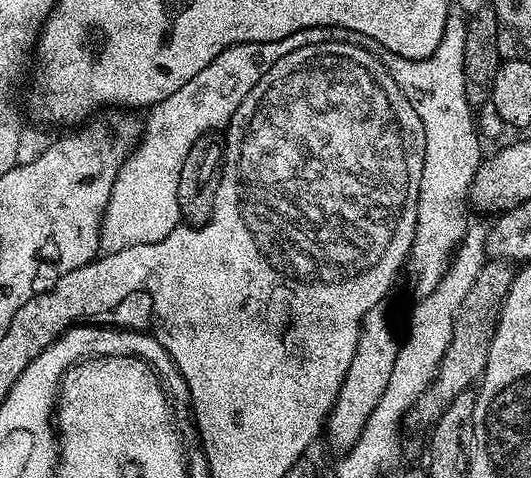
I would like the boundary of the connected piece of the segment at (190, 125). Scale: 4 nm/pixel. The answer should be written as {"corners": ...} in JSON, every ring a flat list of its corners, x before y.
{"corners":[[313,26,304,28,300,32,292,32,284,36,284,40,272,40,271,42,249,42,239,46,227,46,208,68,196,72,188,84,184,84,168,100,158,102,155,106,149,107,147,118,144,118,142,128,142,137,134,151,127,154,122,167,118,169,116,182,112,184,112,194,108,196,106,211,102,214,102,223,100,224,100,240,98,248,102,254,111,254,112,252,124,252,124,248,133,248,136,244,156,244,156,240,164,240,168,232,172,232,182,222,182,213,178,203,178,189,180,188,180,168,184,168,184,160,188,152,205,134,213,134,229,126,236,108,256,88,256,80,280,60,280,56,288,56,288,52,296,52,296,48,304,48,312,44,321,42,348,42,352,35,349,30,341,30,335,26]]}

